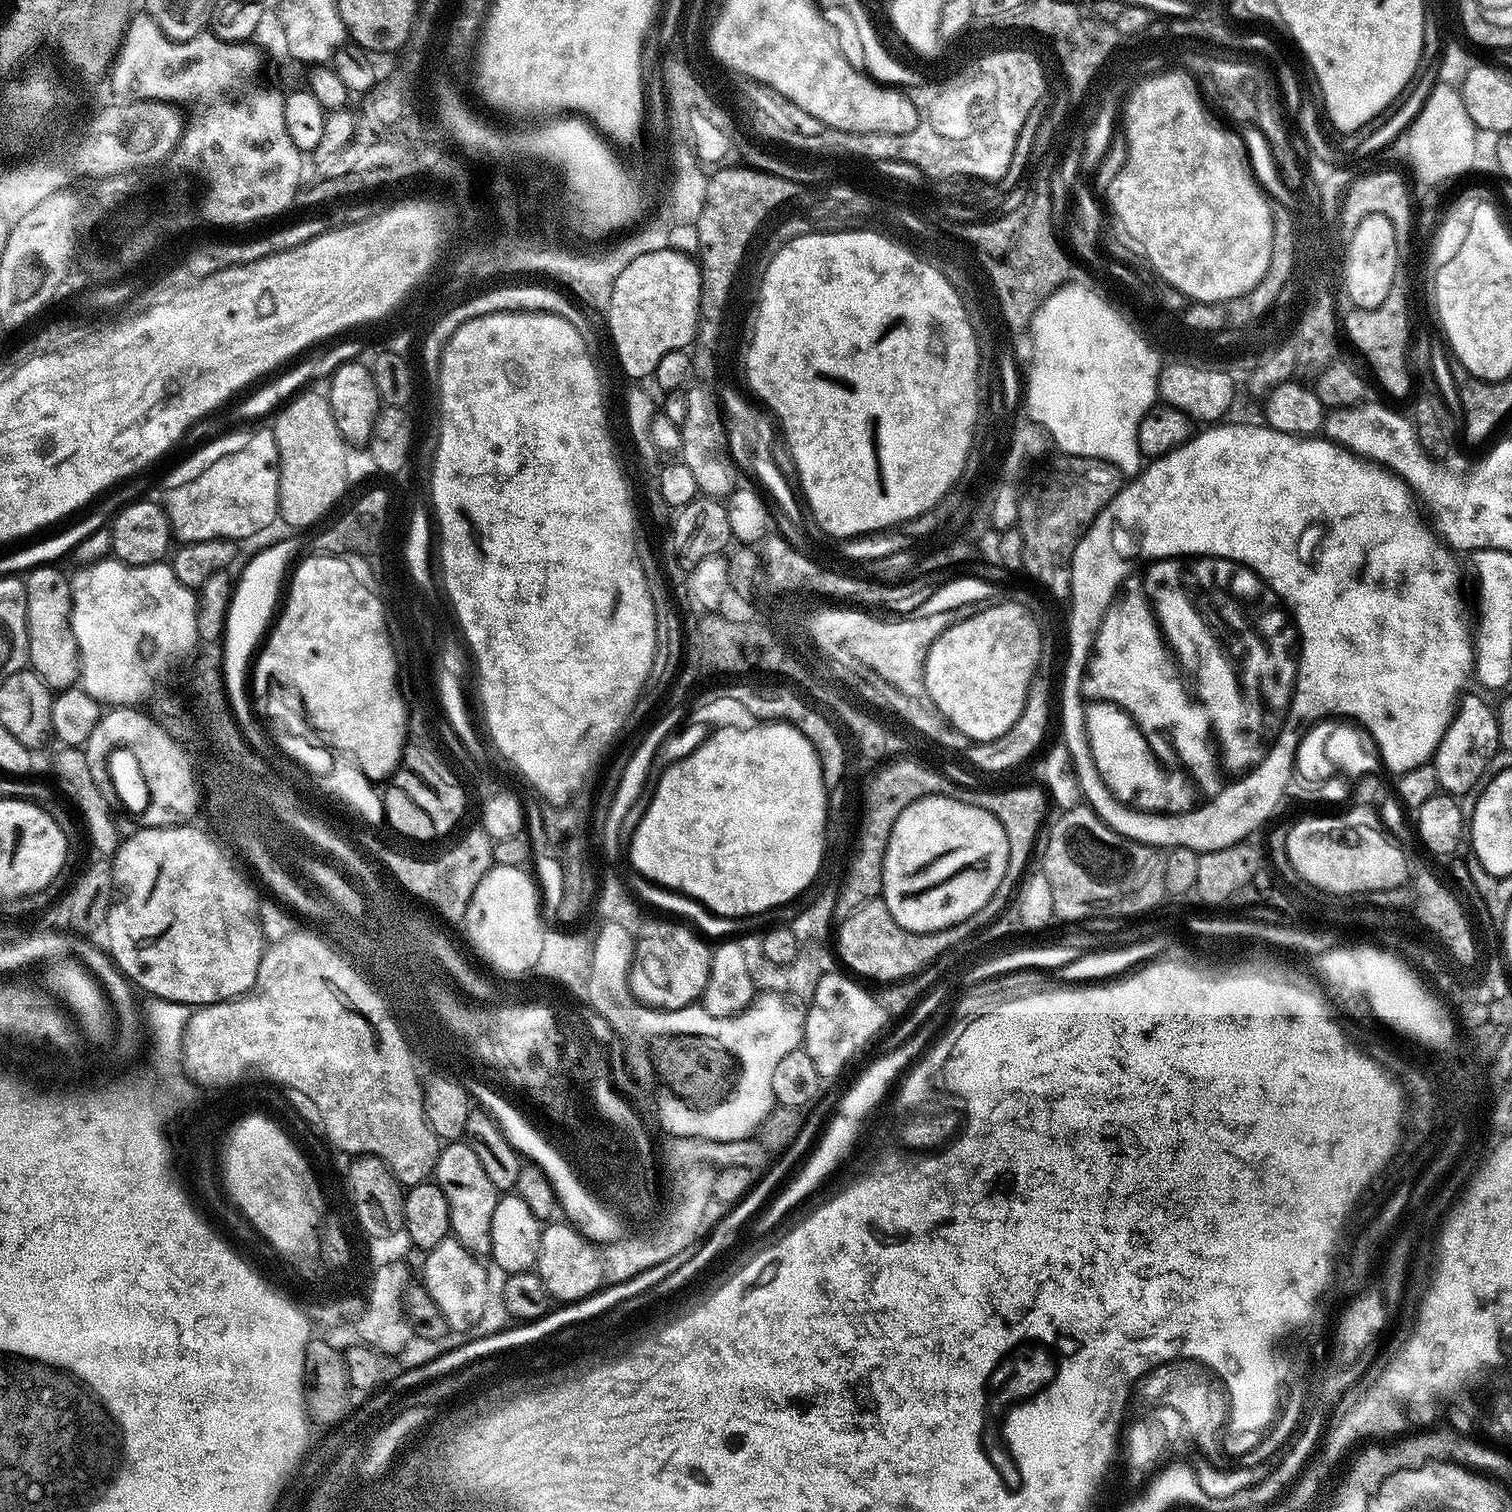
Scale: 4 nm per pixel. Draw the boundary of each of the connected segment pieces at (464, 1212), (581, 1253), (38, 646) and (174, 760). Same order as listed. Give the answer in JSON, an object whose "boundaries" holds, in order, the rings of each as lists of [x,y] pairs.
{"boundaries":[[[[448,1142],[441,1147],[436,1159],[434,1183],[440,1187],[442,1194],[446,1194],[446,1202],[450,1206],[451,1235],[472,1257],[491,1257],[490,1221],[494,1219],[498,1189],[494,1182],[490,1182],[482,1162],[478,1162],[478,1154],[474,1154],[467,1142]]],[[[548,1222],[543,1225],[534,1270],[540,1275],[546,1290],[556,1302],[584,1300],[587,1296],[599,1292],[605,1283],[606,1265],[597,1245],[568,1222]]],[[[44,562],[31,569],[23,577],[26,590],[26,634],[28,635],[28,662],[31,671],[42,678],[42,682],[50,689],[63,690],[71,688],[80,678],[80,655],[78,642],[72,629],[72,581],[69,573],[60,568],[54,568],[51,563]]],[[[116,706],[105,711],[97,724],[102,726],[100,732],[106,736],[106,740],[110,740],[114,734],[114,740],[118,740],[121,748],[129,748],[138,756],[150,798],[150,808],[141,815],[141,823],[145,827],[172,826],[179,818],[188,818],[184,816],[195,810],[196,802],[200,800],[198,786],[194,778],[192,782],[190,772],[182,760],[184,752],[181,746],[168,736],[155,717],[149,717],[140,710],[134,706]]]]}

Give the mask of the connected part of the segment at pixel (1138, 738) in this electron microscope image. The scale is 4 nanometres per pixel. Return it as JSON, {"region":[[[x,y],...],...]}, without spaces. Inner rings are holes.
{"region":[[[1096,700],[1096,708],[1089,703],[1084,712],[1084,720],[1090,720],[1090,727],[1085,729],[1085,732],[1090,744],[1094,744],[1091,748],[1094,764],[1107,788],[1118,799],[1130,796],[1142,788],[1150,790],[1152,786],[1166,781],[1166,774],[1157,760],[1157,753],[1150,748],[1149,741],[1134,719],[1126,720],[1122,713],[1118,714],[1120,709],[1122,708],[1104,708],[1104,700]]]}

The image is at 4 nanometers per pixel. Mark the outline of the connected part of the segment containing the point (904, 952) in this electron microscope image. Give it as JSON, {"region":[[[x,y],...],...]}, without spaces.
{"region":[[[883,899],[866,902],[854,910],[845,920],[839,921],[840,933],[835,933],[834,948],[838,953],[839,963],[849,973],[868,980],[879,982],[895,982],[919,976],[925,968],[936,962],[940,956],[946,955],[952,948],[959,947],[978,932],[975,919],[955,924],[953,928],[937,932],[908,932],[890,914]]]}

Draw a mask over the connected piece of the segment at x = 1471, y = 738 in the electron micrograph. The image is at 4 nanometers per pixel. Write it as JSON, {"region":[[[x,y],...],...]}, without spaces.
{"region":[[[1461,695],[1456,705],[1456,715],[1434,757],[1441,789],[1447,795],[1457,798],[1471,793],[1485,779],[1484,772],[1489,771],[1490,758],[1494,758],[1499,748],[1498,722],[1493,705],[1488,705],[1480,696]]]}

